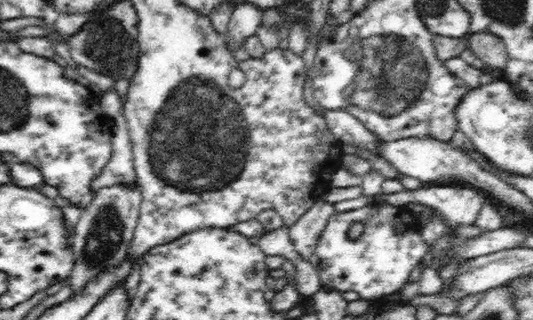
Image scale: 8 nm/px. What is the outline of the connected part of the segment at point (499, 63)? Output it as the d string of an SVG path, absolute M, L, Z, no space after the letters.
M478 32L478 34L469 34L466 36L466 43L469 49L486 66L492 68L504 68L508 60L503 41L490 32Z

